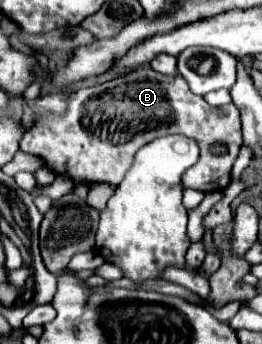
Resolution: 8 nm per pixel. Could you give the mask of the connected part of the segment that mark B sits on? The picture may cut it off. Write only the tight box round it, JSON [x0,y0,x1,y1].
[20,65,242,193]

